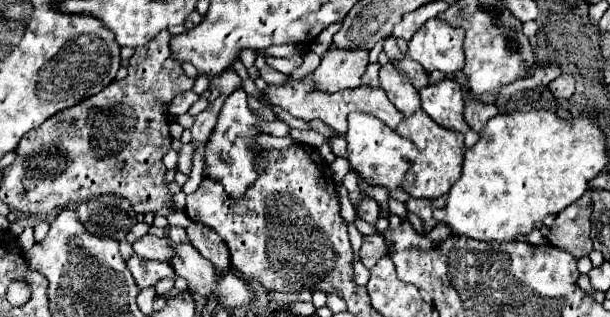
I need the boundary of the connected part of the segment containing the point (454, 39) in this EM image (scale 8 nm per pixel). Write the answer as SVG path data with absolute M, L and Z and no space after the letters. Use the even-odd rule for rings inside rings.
M435 18L415 32L409 40L407 54L427 72L439 70L443 74L453 74L465 64L463 40L465 32L461 28L451 28L447 22Z

